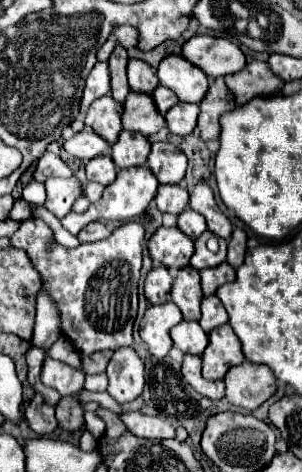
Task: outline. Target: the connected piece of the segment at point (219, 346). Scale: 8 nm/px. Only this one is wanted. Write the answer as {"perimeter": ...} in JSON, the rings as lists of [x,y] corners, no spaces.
{"perimeter":[[[230,325],[210,331],[210,343],[202,353],[202,375],[206,379],[224,379],[226,371],[244,361],[238,337]]]}

